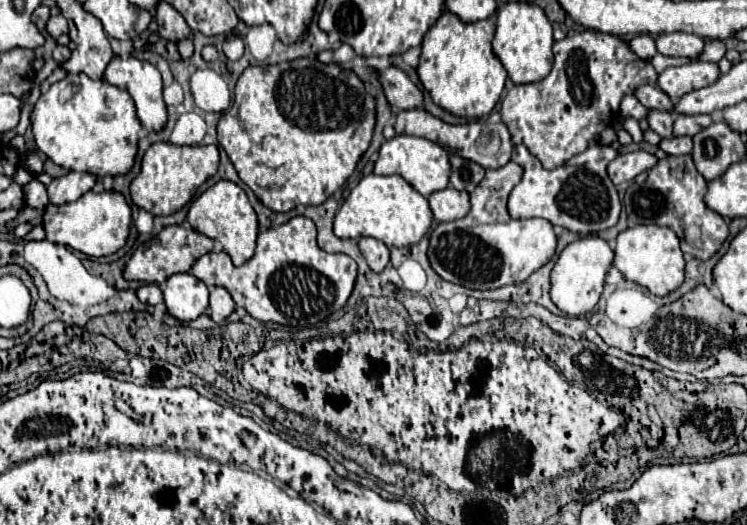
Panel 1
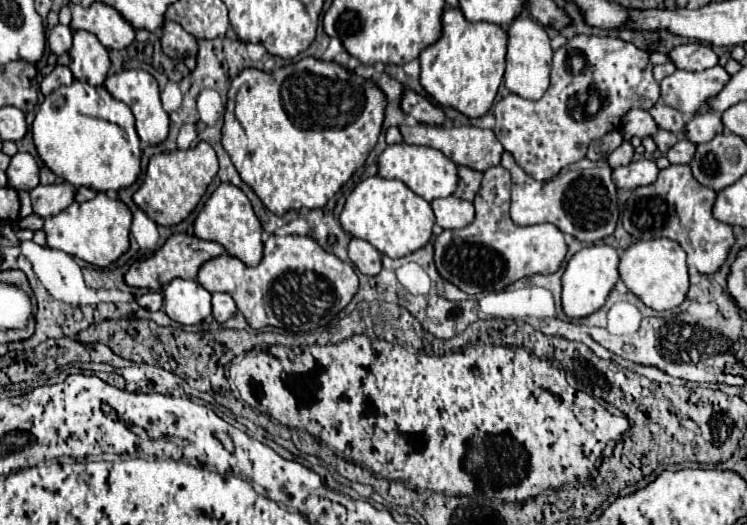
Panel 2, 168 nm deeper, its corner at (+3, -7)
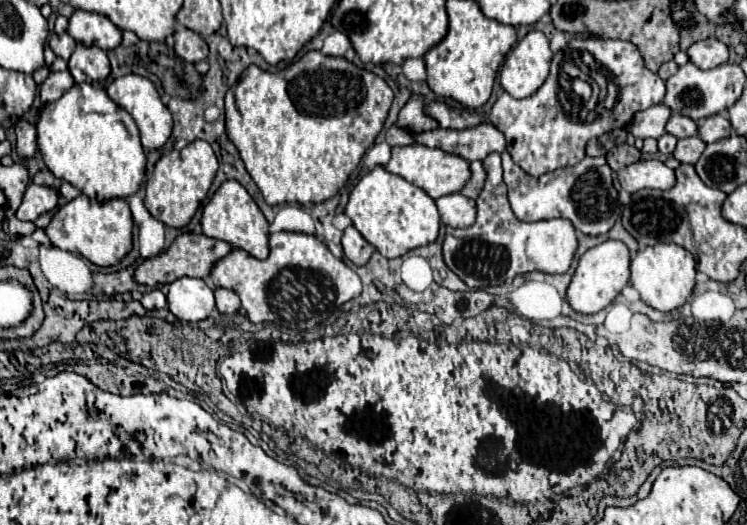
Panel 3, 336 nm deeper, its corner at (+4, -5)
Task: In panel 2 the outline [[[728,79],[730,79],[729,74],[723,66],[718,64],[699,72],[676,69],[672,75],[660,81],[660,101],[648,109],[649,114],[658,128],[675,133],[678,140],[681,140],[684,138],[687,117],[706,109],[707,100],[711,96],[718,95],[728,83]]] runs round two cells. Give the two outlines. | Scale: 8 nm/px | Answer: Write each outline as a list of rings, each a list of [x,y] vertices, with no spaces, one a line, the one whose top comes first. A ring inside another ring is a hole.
[[[718,64],[699,72],[676,69],[660,81],[660,101],[685,117],[693,116],[706,109],[707,100],[718,95],[728,79],[729,74]]]
[[[659,101],[648,110],[658,128],[675,133],[678,140],[684,138],[684,128],[686,127],[687,120],[684,114],[673,109],[673,107],[669,107],[669,105],[665,105],[662,101]]]

